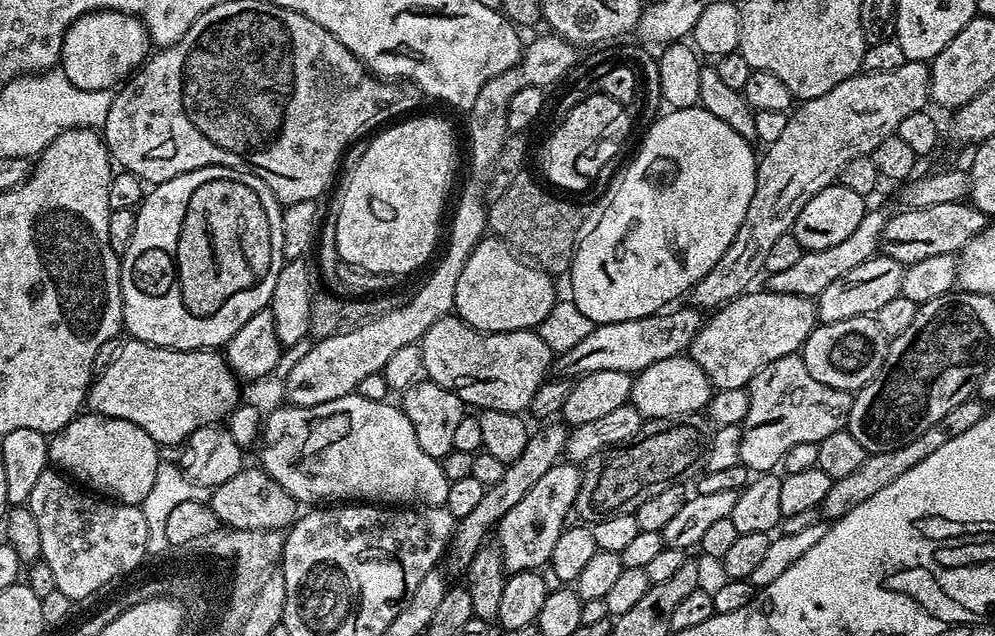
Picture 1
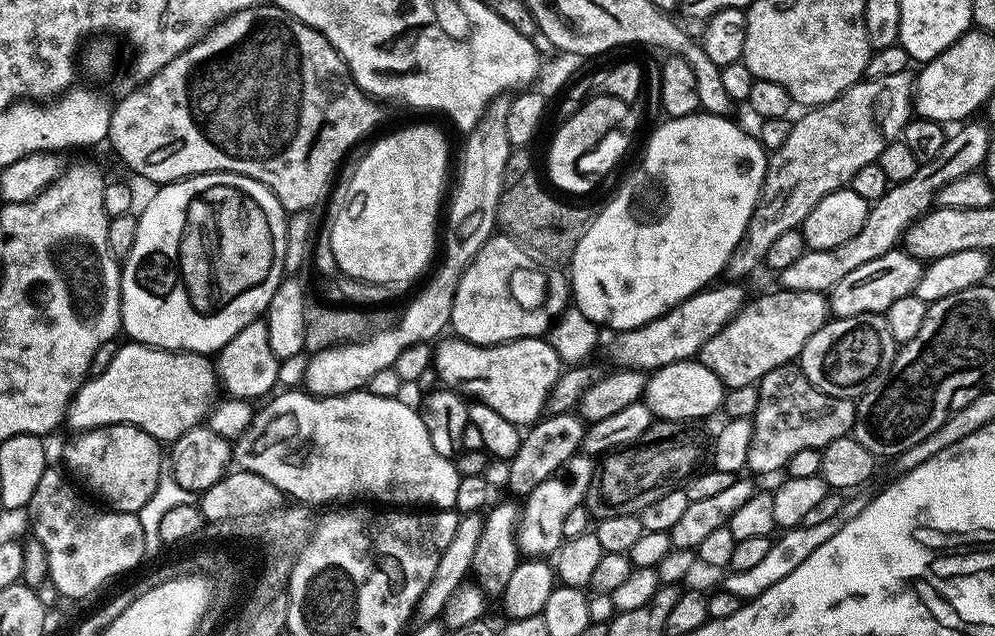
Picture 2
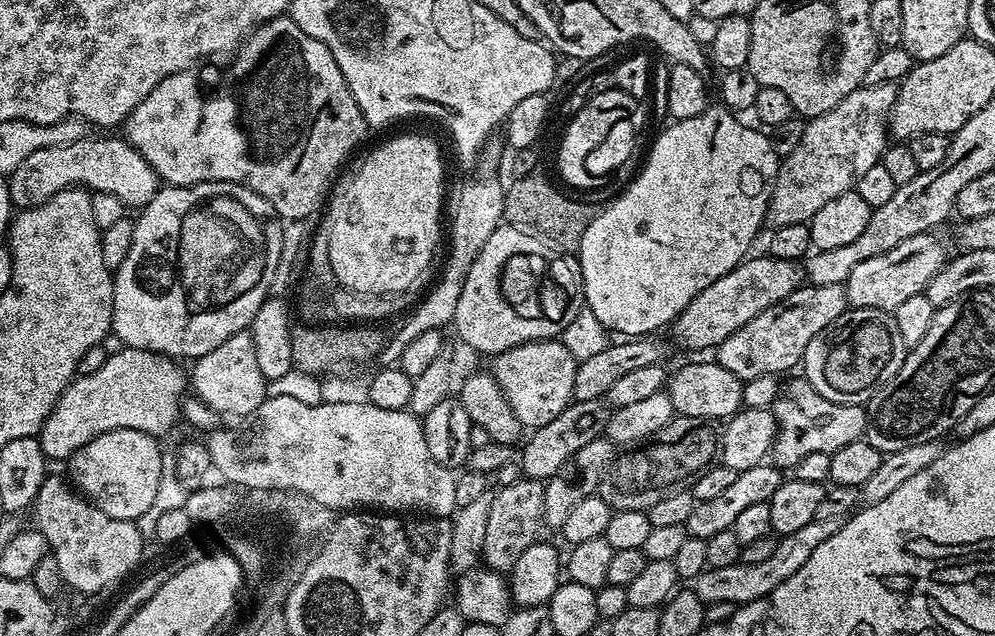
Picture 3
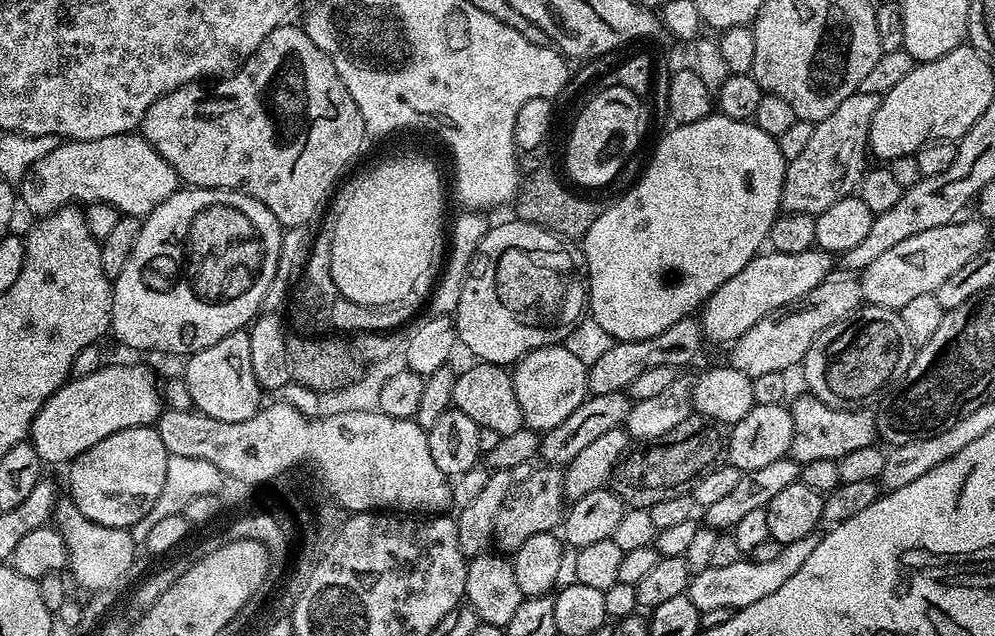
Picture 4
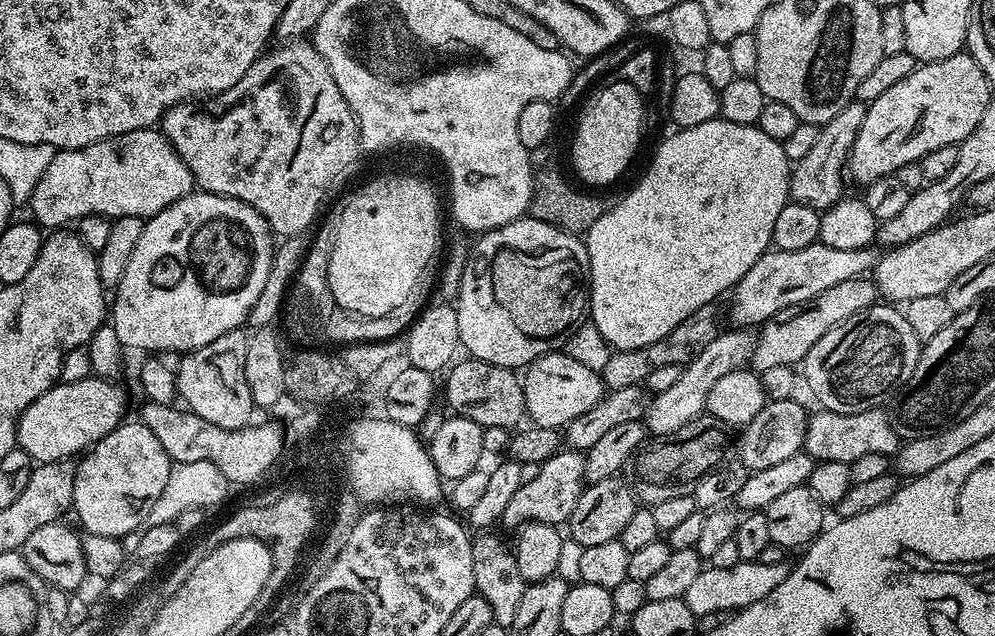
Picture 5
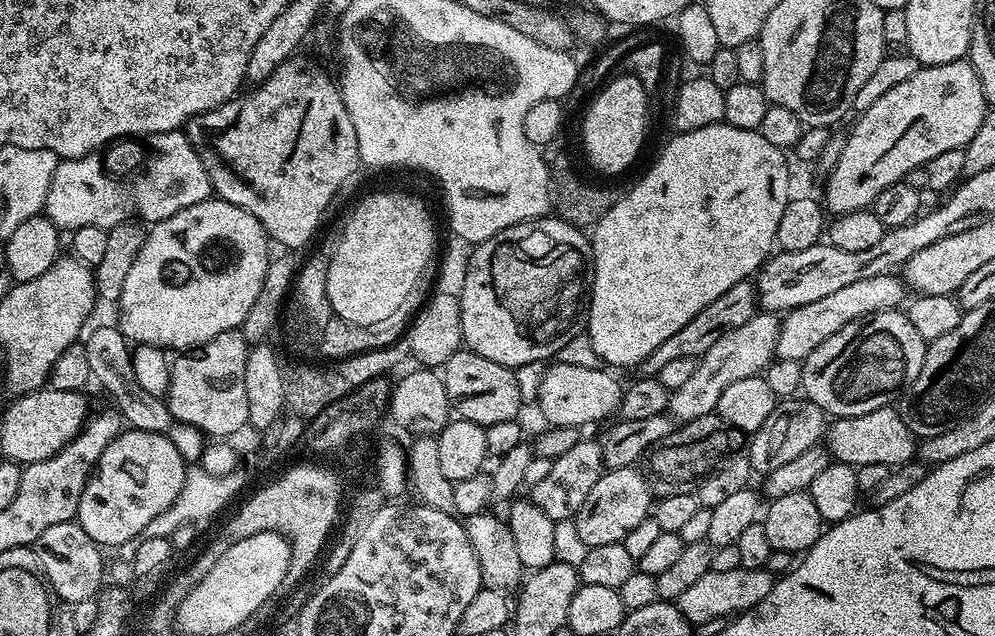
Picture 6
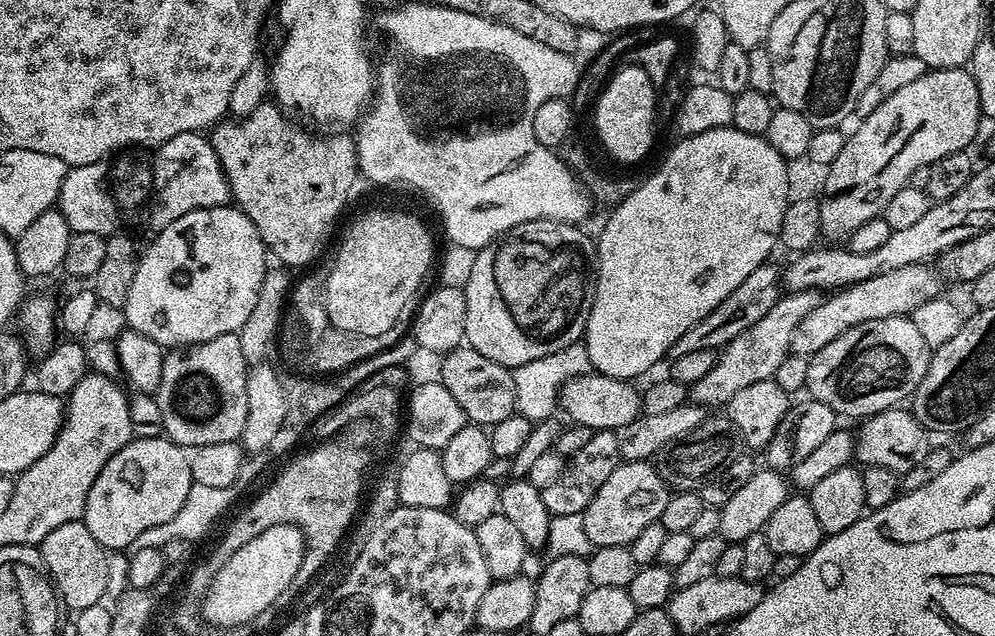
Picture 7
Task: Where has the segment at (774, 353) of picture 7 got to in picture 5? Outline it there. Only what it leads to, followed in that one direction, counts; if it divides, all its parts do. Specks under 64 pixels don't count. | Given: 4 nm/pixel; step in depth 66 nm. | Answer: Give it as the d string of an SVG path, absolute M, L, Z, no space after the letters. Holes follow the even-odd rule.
M748 330L731 331L721 331L720 335L714 338L714 342L710 342L710 346L706 346L702 354L698 354L698 358L681 367L678 382L674 382L674 386L669 386L651 397L646 413L646 428L652 436L665 436L677 432L682 430L682 426L686 426L686 422L694 422L705 415L708 395L710 390L714 390L714 382L718 382L718 378L723 378L734 370L745 367L751 361L753 333Z

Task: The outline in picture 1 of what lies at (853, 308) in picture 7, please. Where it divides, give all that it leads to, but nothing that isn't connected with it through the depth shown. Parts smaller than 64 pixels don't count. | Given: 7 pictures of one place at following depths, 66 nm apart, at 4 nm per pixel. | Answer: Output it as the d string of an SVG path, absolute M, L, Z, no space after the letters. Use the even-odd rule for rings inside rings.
M749 290L743 296L738 296L728 304L722 304L711 313L712 316L703 321L698 334L692 340L690 355L698 366L706 374L713 389L734 390L735 388L747 388L748 383L770 362L777 358L797 355L803 349L806 338L816 329L818 317L816 314L816 302L811 296L799 296L798 294L778 294L767 290Z

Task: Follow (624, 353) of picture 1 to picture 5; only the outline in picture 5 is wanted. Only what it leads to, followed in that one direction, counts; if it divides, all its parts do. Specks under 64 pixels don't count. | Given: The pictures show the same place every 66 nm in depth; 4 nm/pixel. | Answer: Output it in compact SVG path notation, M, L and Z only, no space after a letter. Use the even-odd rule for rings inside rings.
M817 242L806 246L806 250L769 250L750 266L750 270L746 270L746 274L742 274L735 288L731 289L728 316L736 323L733 325L737 329L755 329L778 314L778 310L786 310L786 306L810 302L810 298L818 298L822 290L830 290L830 286L838 286L838 282L871 273L878 259L878 252L874 249L869 246L858 250L834 250L834 246Z

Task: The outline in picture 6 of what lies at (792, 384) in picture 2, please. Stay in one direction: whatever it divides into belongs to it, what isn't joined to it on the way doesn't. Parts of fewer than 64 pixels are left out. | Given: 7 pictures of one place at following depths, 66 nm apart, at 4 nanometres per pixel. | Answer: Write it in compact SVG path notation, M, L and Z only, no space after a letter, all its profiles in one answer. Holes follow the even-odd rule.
M895 407L870 410L861 416L841 416L826 428L826 447L833 461L856 468L871 464L899 466L913 463L918 452L918 440L906 426Z

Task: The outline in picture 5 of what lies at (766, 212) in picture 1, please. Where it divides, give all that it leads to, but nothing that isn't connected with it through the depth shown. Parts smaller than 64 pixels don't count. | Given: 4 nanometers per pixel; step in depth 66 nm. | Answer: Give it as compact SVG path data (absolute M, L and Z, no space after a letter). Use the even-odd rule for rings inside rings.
M860 102L848 104L840 113L838 113L830 123L823 125L818 134L818 142L814 142L814 146L810 149L806 158L802 158L791 169L788 178L788 194L789 197L797 204L805 204L817 210L823 210L836 204L845 195L844 192L844 176L846 180L846 169L848 167L848 156L852 153L854 146L854 138L858 138L858 130L862 126L862 118L864 117L865 105Z

